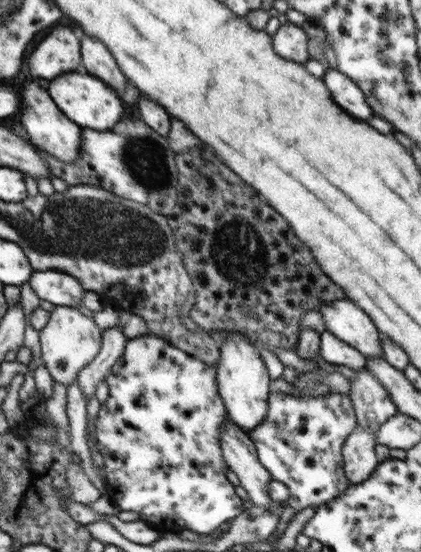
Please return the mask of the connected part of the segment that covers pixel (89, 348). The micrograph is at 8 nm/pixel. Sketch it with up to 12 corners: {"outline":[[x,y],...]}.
{"outline":[[55,305],[39,333],[54,382],[74,384],[96,360],[102,330],[78,308]]}

